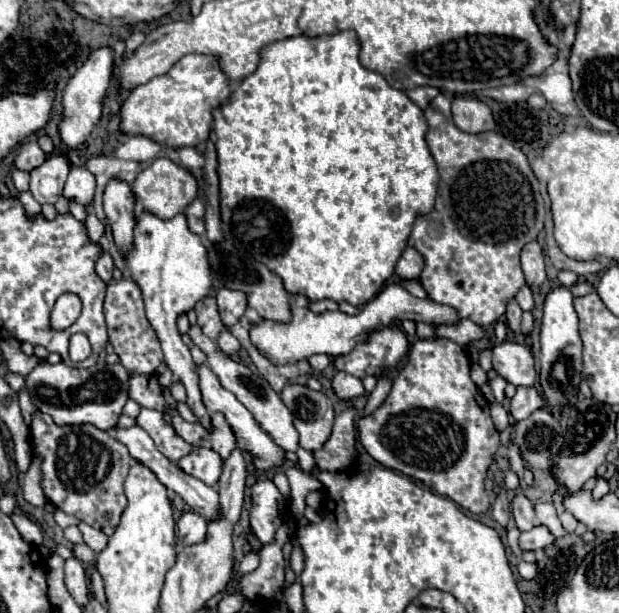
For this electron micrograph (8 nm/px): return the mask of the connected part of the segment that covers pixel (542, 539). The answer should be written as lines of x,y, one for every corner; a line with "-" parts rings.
535,526
529,532
521,532
521,538
519,538
519,546
523,550
541,550
541,548
547,548
549,544
553,544
553,536
545,526

